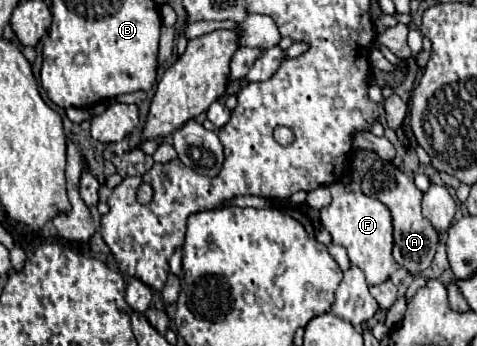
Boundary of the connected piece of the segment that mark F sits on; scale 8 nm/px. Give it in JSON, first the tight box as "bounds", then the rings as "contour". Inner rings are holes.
{"bounds":[320,184,398,284],"contour":[[[332,184],[332,204],[320,210],[320,222],[330,232],[332,242],[346,248],[352,264],[362,268],[366,282],[380,284],[398,268],[392,260],[392,218],[390,210],[378,200],[362,192],[346,192],[342,184]]]}

